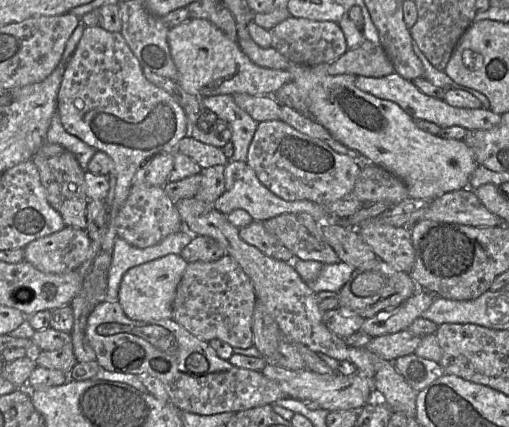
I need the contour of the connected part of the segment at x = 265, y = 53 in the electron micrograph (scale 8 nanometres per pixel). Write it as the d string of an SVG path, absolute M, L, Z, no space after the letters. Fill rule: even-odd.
M237 24L237 33L239 47L256 65L275 70L287 70L292 64L274 48L258 46L248 33L248 26Z

